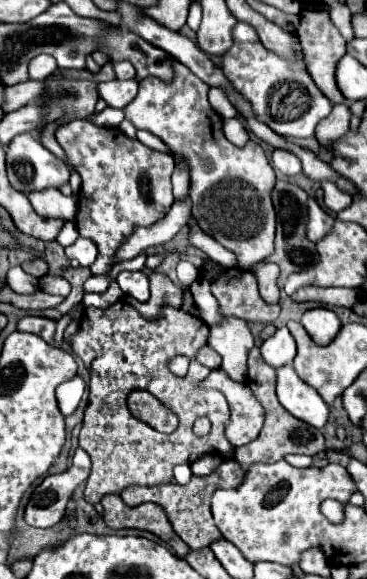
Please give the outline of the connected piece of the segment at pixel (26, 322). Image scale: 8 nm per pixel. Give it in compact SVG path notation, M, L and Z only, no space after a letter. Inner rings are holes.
M23 317L23 319L17 323L17 331L39 335L39 337L43 337L47 343L51 343L51 339L53 339L53 335L55 335L55 325L57 325L55 321L45 319L45 317Z

